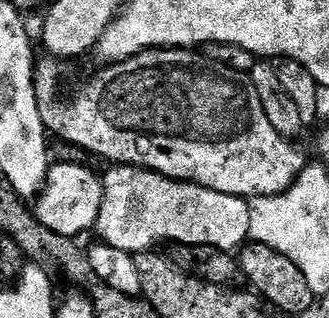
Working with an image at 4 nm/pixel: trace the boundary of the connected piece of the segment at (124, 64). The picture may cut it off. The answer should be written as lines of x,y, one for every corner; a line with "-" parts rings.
146,49
137,55
133,55
124,61
107,63
102,66
100,73
95,73
83,85
79,97
72,101
62,101
59,98
59,65
55,59
40,60
35,66
35,94
37,103
41,111
41,119
48,134
55,133
60,138
60,142
75,146
76,150
87,153
96,153
99,157
111,161
115,165
138,165
140,169
151,169
154,173
160,173
163,177
172,177
174,181
191,181
194,185
200,185
213,191
221,191
225,195
242,197
244,199
254,199
257,197
272,197
277,193
284,193
290,189
298,177
303,174
303,168
309,164
309,157
306,157
301,150
295,146
294,140
280,135
273,123
269,123
269,118
265,116
265,107
261,107
261,95
257,95
257,87
253,87
250,76
241,71
225,67
223,63
204,58
202,52
195,49

